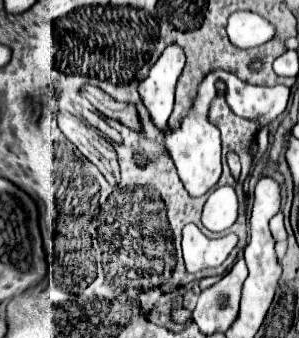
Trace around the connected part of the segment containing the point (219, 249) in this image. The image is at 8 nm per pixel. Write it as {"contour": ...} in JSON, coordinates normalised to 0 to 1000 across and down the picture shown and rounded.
{"contour":[[[632,660],[609,680],[605,722],[622,799],[669,805],[736,787],[796,722],[796,698],[756,692],[742,704],[689,704],[652,663]]]}

